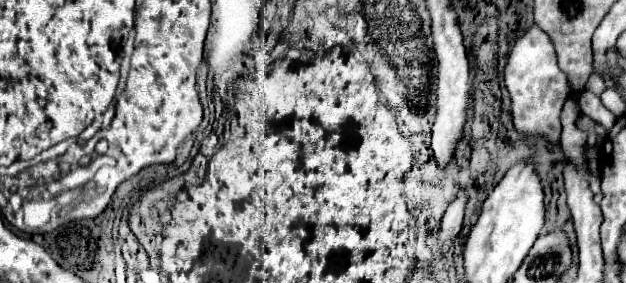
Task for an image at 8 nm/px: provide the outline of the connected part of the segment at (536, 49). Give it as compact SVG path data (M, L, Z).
M536 24L510 48L508 64L504 68L504 82L512 98L512 116L516 130L524 134L542 134L556 142L562 130L562 104L568 96L572 96L572 90L568 86L566 74L556 64L556 50L552 46L552 40Z

